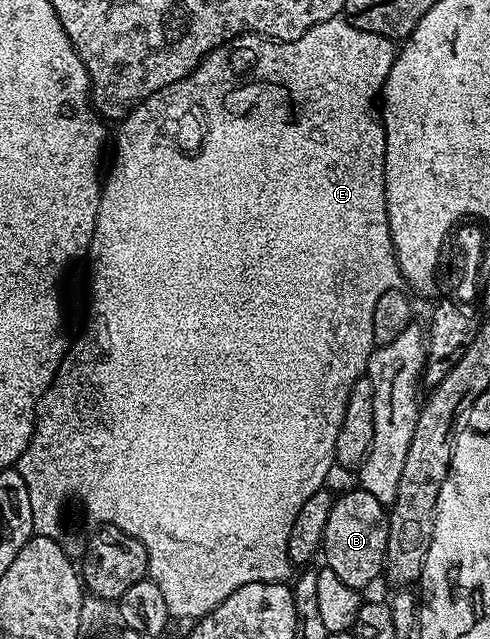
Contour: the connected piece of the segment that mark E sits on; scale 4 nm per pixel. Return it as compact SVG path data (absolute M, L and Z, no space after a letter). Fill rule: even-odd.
M343 18L327 20L314 25L302 38L277 42L267 38L257 38L252 34L237 36L229 40L227 51L236 52L232 57L223 56L223 51L217 50L210 58L205 58L197 68L186 78L150 94L141 100L135 108L129 111L123 120L119 121L116 132L116 153L112 156L112 169L107 169L100 190L100 205L96 215L96 225L92 241L88 243L86 261L88 260L88 317L84 320L84 329L75 333L70 347L60 368L56 372L52 385L44 391L40 405L36 408L36 431L32 441L20 455L18 471L26 482L27 494L30 496L30 508L33 533L52 539L59 539L62 534L60 510L64 500L72 495L80 498L87 516L99 525L114 525L126 534L138 538L146 548L148 555L147 579L155 582L158 590L162 590L162 598L166 598L166 610L169 617L187 622L195 622L208 612L230 598L234 590L242 586L250 586L250 582L284 582L293 575L294 568L288 559L288 539L294 518L298 518L298 510L302 510L302 502L310 498L310 494L321 491L325 487L324 479L328 471L336 464L336 443L342 430L342 418L346 418L346 402L350 390L356 380L367 373L368 360L377 347L374 342L374 306L378 298L386 294L386 290L400 288L402 277L400 267L394 254L394 246L390 238L390 222L386 210L386 186L384 185L384 159L386 158L386 138L384 137L384 122L378 111L378 97L381 95L386 78L390 74L390 66L394 62L398 48L393 41L384 36L370 34L355 28Z

